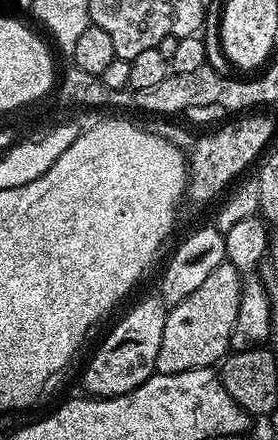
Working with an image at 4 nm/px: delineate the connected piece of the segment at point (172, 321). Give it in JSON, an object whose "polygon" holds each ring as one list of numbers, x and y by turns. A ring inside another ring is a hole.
{"polygon":[[229,261,216,265,193,293,167,310,160,353,156,353,154,369,157,374,184,373,221,364,231,350,230,339,235,338,234,326,244,286,242,279,243,272,237,271]]}

